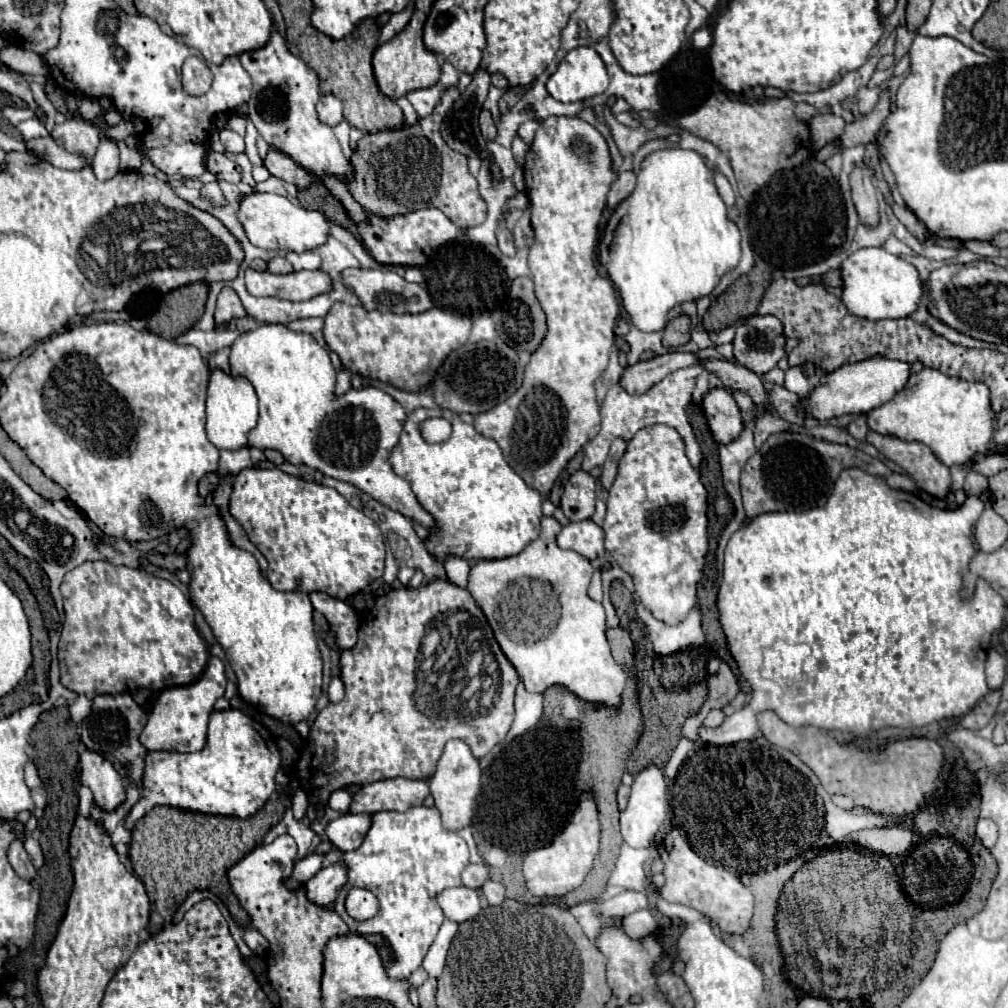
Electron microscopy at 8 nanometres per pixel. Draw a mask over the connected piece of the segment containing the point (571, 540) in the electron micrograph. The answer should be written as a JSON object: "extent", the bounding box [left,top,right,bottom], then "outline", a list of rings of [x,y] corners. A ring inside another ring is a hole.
{"extent":[557,522,603,560],"outline":[[[571,522],[557,534],[557,546],[579,552],[581,556],[593,560],[603,556],[603,530],[591,522]]]}

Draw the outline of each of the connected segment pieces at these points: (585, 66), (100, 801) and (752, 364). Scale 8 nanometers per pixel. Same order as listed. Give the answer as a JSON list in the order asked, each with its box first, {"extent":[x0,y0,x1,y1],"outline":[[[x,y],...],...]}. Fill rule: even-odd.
[{"extent":[547,46,609,102],"outline":[[[589,46],[569,50],[547,80],[549,94],[559,102],[587,100],[603,94],[607,86],[609,76],[605,64],[601,56]]]},{"extent":[79,750,125,812],"outline":[[[85,750],[79,760],[81,784],[93,792],[93,800],[105,812],[117,810],[125,802],[125,780],[119,776],[117,768],[101,754]]]},{"extent":[733,316,785,376],"outline":[[[749,316],[737,326],[733,352],[737,364],[757,376],[767,374],[785,356],[783,324],[775,316]]]}]

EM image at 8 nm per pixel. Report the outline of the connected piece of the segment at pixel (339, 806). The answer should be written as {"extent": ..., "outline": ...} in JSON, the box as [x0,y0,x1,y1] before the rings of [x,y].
{"extent":[329,790,351,814],"outline":[[[335,790],[333,794],[331,794],[331,798],[329,798],[329,808],[333,808],[333,810],[339,810],[341,814],[345,814],[345,812],[349,812],[349,804],[351,804],[351,794],[347,792],[347,790]]]}

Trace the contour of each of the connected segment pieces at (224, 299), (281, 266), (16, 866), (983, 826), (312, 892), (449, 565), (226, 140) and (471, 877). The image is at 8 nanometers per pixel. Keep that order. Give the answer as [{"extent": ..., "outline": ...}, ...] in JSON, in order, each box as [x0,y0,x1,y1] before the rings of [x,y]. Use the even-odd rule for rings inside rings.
[{"extent":[215,288,247,326],"outline":[[[223,288],[223,292],[217,298],[215,322],[221,326],[221,324],[229,324],[233,318],[243,318],[243,316],[247,316],[247,312],[241,306],[241,300],[235,296],[233,290]]]},{"extent":[269,256,293,274],"outline":[[[275,256],[275,258],[269,260],[269,272],[271,274],[291,274],[293,272],[293,266],[285,258]]]},{"extent":[7,840,37,882],"outline":[[[15,840],[11,844],[7,856],[9,856],[9,862],[11,862],[11,866],[13,866],[13,870],[17,872],[19,878],[23,878],[27,882],[31,882],[35,878],[37,870],[33,868],[33,864],[31,864],[31,860],[29,860],[29,856],[27,856],[27,852],[25,852],[25,848],[19,840]]]},{"extent":[977,820,997,848],"outline":[[[979,820],[977,822],[977,836],[981,838],[985,848],[993,848],[997,842],[997,826],[993,820]]]},{"extent":[305,862,347,906],"outline":[[[335,862],[327,868],[321,868],[307,884],[305,884],[305,890],[307,890],[307,896],[311,902],[319,904],[319,906],[329,906],[339,890],[345,886],[345,880],[347,880],[347,864],[345,862]]]},{"extent":[443,556,471,588],"outline":[[[449,556],[449,558],[445,558],[443,564],[445,564],[447,578],[457,586],[467,588],[467,578],[469,578],[469,568],[471,568],[469,562],[459,556]]]},{"extent":[221,130,245,154],"outline":[[[221,130],[221,142],[225,144],[227,152],[233,152],[233,154],[245,152],[245,140],[233,130]]]},{"extent":[461,862,489,890],"outline":[[[483,862],[481,864],[469,864],[461,878],[463,878],[463,886],[479,890],[481,884],[485,884],[485,880],[489,880],[489,868]]]}]

